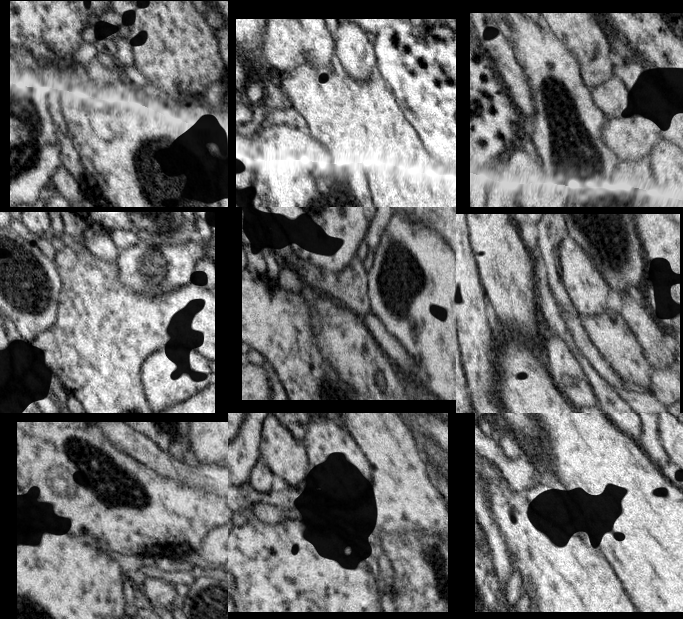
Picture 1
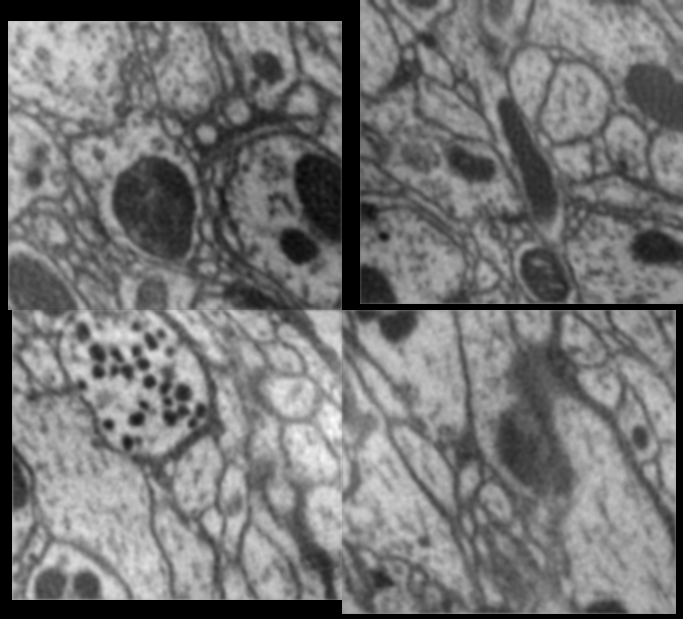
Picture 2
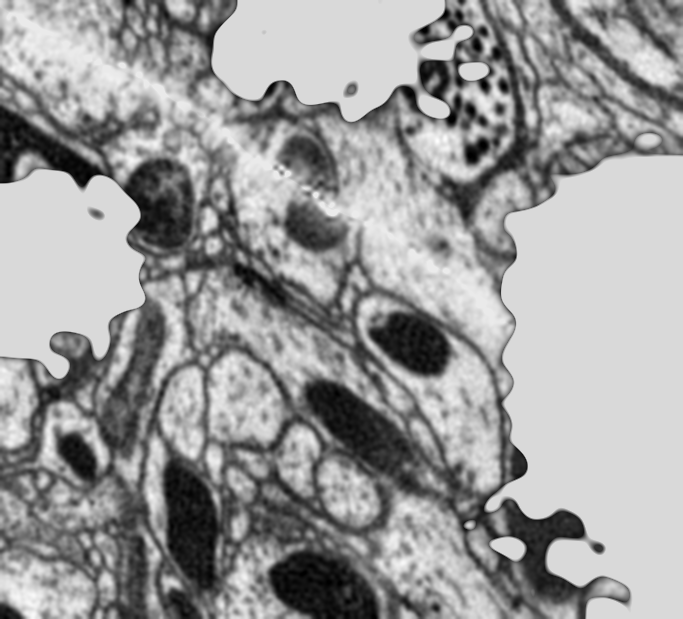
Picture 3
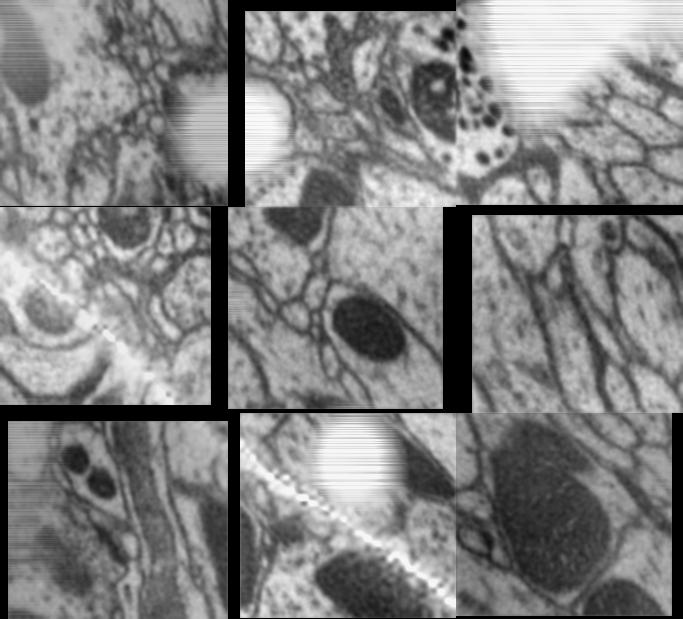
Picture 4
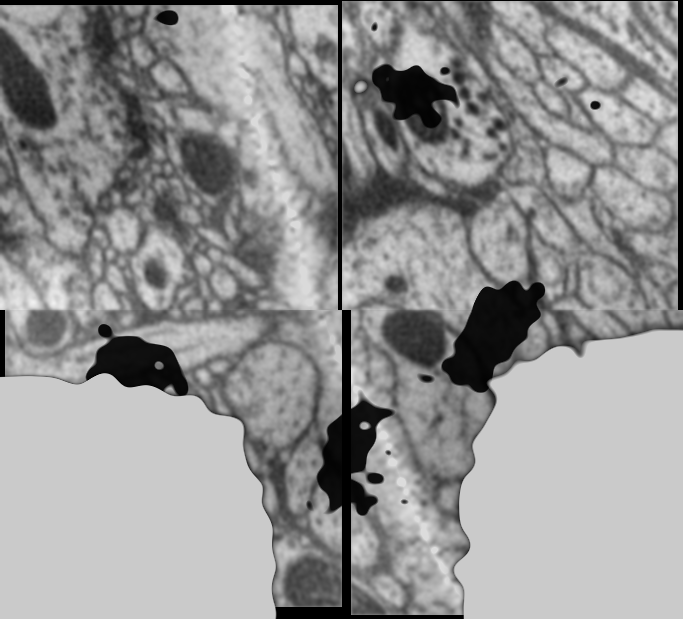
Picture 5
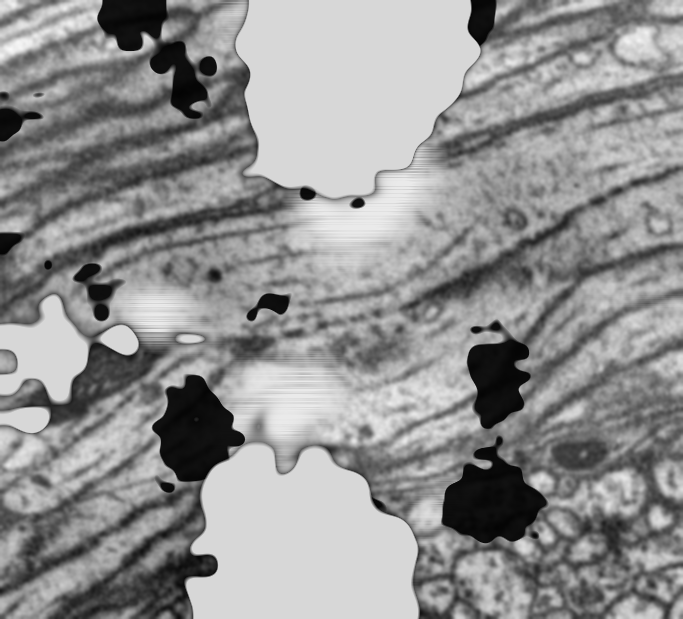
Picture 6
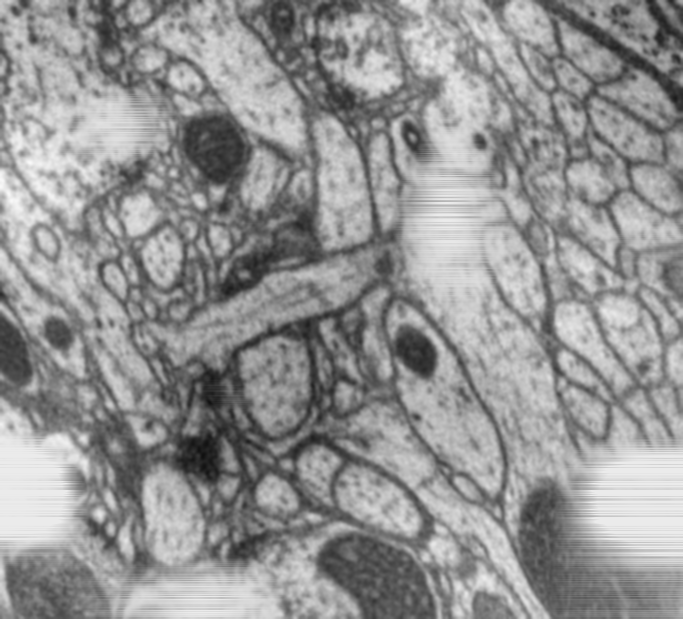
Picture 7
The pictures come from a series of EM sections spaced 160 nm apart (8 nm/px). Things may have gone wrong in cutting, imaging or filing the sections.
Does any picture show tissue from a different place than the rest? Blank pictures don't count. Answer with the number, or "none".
6

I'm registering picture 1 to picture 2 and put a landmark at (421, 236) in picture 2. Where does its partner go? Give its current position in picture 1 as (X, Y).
(71, 564)

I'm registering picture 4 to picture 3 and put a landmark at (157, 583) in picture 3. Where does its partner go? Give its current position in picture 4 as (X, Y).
(186, 581)

